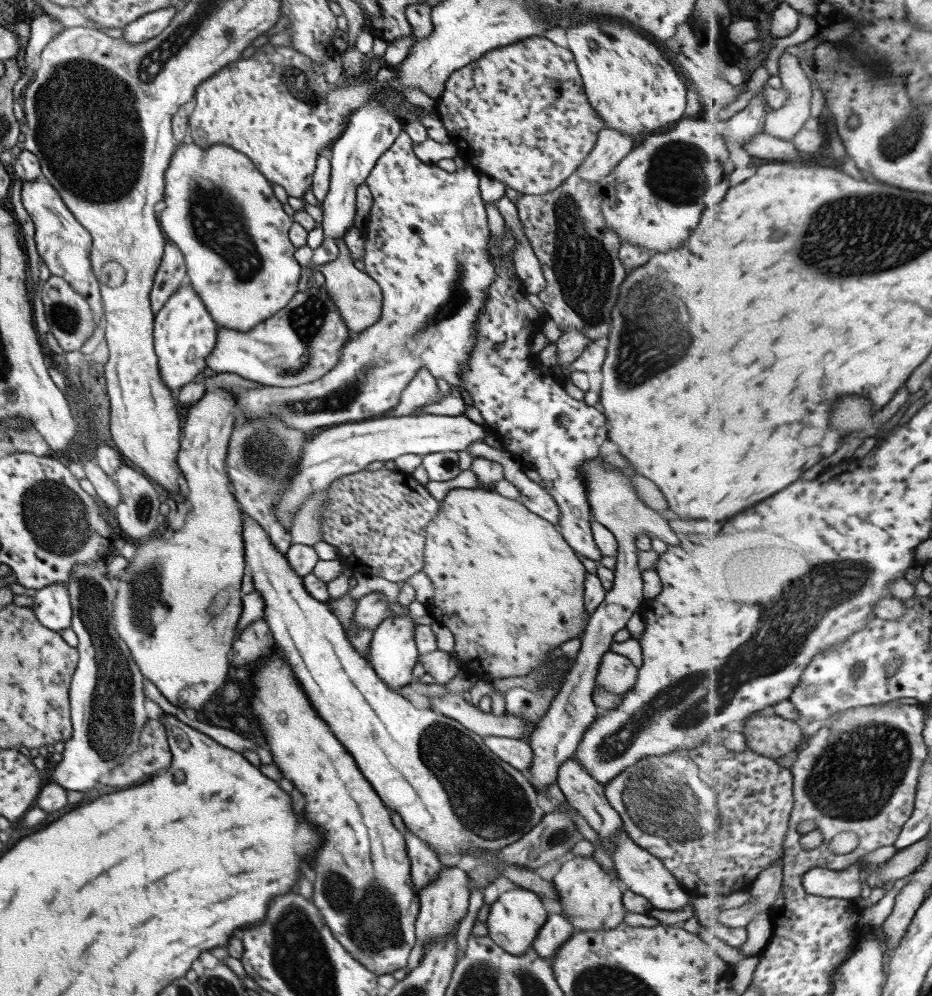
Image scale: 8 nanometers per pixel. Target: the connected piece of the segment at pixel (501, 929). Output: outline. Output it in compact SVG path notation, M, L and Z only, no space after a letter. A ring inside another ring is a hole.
M511 889L499 893L497 899L488 906L488 913L484 922L488 937L499 945L499 948L513 956L519 956L531 947L530 944L535 939L537 931L547 920L539 896L525 889Z

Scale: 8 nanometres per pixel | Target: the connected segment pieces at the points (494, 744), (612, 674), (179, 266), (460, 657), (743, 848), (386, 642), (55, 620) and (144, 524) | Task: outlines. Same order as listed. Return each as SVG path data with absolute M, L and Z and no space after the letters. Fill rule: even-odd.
M484 736L483 744L495 756L517 770L528 769L531 762L531 749L525 740L510 739L500 736Z
M605 652L597 666L594 687L601 687L621 696L635 686L637 670L625 656Z
M166 242L148 294L151 313L155 315L166 304L167 298L185 281L183 255L174 244Z
M453 488L446 492L441 507L438 507L438 512L432 516L432 520L426 526L424 565L421 571L429 577L434 588L433 596L427 600L426 605L433 620L448 628L453 634L453 651L450 653L459 669L461 666L461 670L464 668L463 672L485 682L499 680L499 678L526 676L529 672L541 667L557 645L579 637L588 620L583 598L586 571L573 551L563 540L557 526L527 510L518 501L509 500L497 494L493 489Z
M708 738L699 746L690 749L679 749L662 755L643 757L631 767L609 781L603 788L608 805L619 815L622 827L630 839L639 848L646 850L661 861L661 864L680 882L682 888L690 893L698 905L720 904L733 893L751 888L757 875L765 871L773 862L784 856L784 844L790 830L790 818L794 811L794 772L775 762L775 758L763 756L750 748L745 752L737 752L727 748L715 738Z
M401 611L394 617L385 617L375 628L372 634L369 649L367 649L368 662L375 675L385 686L401 688L413 682L413 666L418 658L415 648L414 628L415 623L405 611Z
M48 584L37 589L32 599L33 605L29 608L45 628L58 633L70 628L72 608L68 599L68 590L63 585Z
M126 463L122 464L114 473L114 481L116 482L120 499L115 506L115 518L117 524L121 529L121 532L130 538L139 542L146 540L149 536L154 534L155 528L157 528L160 522L160 516L158 514L159 495L153 489L149 478L143 474L136 473Z

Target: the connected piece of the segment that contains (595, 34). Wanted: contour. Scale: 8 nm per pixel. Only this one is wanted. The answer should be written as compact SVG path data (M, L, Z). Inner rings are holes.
M605 20L585 22L579 26L564 29L568 49L574 58L580 74L586 99L603 119L604 126L633 136L643 136L659 130L665 130L674 122L685 117L685 86L679 80L675 68L665 60L663 54L641 34L641 30L625 23L613 24Z

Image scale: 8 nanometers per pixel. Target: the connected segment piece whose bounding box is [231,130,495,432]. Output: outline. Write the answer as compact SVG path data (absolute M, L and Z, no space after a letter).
M401 131L395 140L388 146L377 158L374 163L373 169L369 172L369 175L365 178L364 184L367 186L371 194L371 207L370 215L368 216L367 223L361 228L360 233L363 237L363 254L362 261L367 276L372 278L378 285L382 293L382 304L380 318L377 322L374 322L371 326L363 329L356 335L353 335L340 350L340 357L338 363L327 371L322 377L311 382L300 384L293 387L261 387L261 389L248 389L245 393L231 392L234 396L236 406L241 406L240 410L236 409L237 417L235 423L239 423L239 418L254 419L265 418L281 419L288 427L292 429L300 430L301 432L311 432L313 428L321 428L323 426L332 427L333 424L339 425L343 423L349 423L354 421L363 421L371 419L377 414L381 414L386 410L393 409L399 400L401 391L408 382L413 378L413 375L417 372L417 369L427 369L430 375L436 378L442 378L447 382L449 386L453 385L458 393L462 396L463 402L466 405L471 405L472 402L470 396L460 387L460 370L466 361L468 352L474 345L474 324L478 317L479 311L483 308L485 300L487 300L486 288L490 285L490 282L495 278L494 268L490 261L490 254L488 254L488 242L490 240L490 234L488 226L486 224L486 213L484 212L484 204L479 196L479 178L478 174L473 168L465 165L461 170L456 169L455 172L446 172L439 169L435 164L425 165L414 155L412 151L412 140L405 131Z

